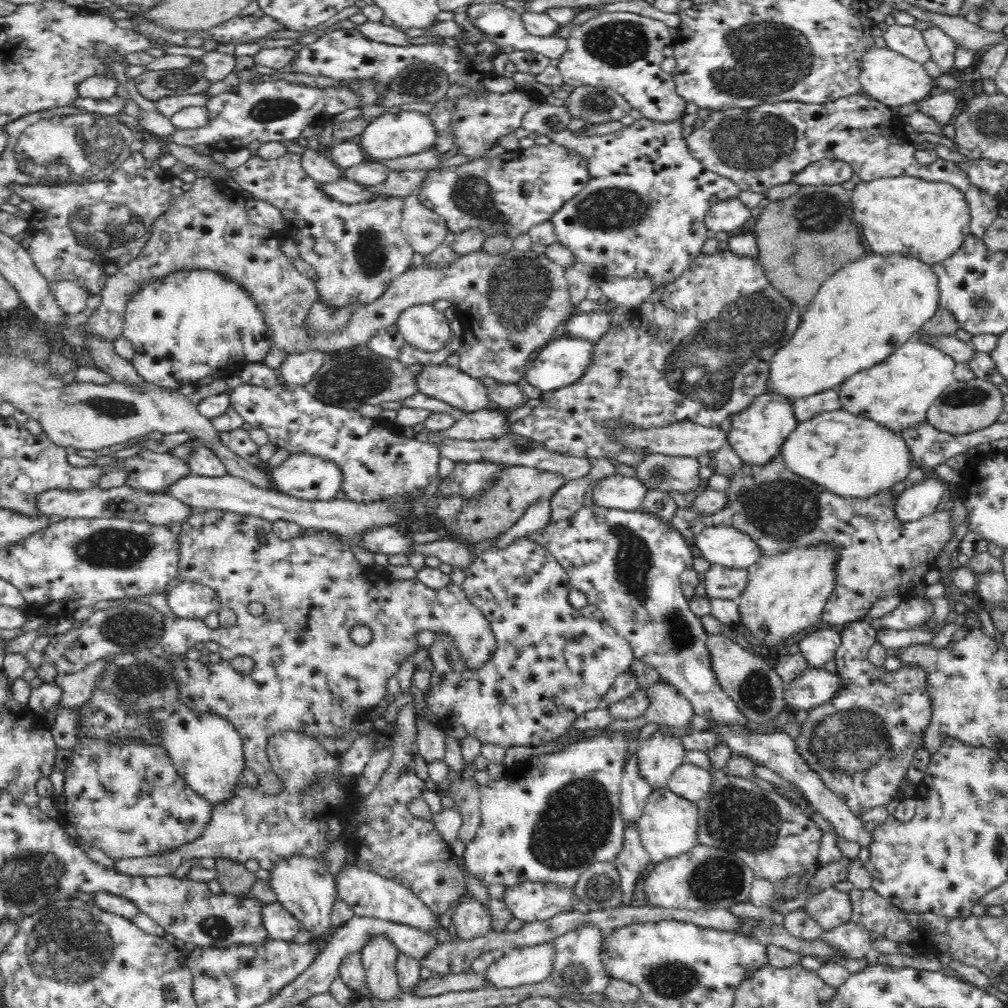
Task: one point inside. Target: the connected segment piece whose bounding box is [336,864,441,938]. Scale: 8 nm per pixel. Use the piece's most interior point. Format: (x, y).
(368, 894)

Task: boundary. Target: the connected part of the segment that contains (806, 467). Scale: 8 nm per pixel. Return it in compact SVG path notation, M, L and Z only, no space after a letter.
M842 407L834 410L820 410L806 420L797 420L794 430L782 440L779 454L794 474L809 478L829 489L830 492L836 492L842 496L872 496L876 490L886 490L905 480L911 470L909 446L904 436L896 435L874 420L848 412Z

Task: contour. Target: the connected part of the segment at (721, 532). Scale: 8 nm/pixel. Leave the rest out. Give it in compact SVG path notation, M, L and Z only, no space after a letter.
M707 523L696 542L707 561L730 568L747 568L764 555L753 536L732 524Z

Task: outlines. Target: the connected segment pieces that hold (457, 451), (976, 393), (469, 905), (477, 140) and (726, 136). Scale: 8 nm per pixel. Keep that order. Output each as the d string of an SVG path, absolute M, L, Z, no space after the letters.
M514 431L504 432L486 440L459 441L458 439L446 439L443 444L442 457L451 459L453 462L492 462L494 465L504 466L530 466L538 470L546 470L562 475L566 481L582 478L591 469L591 464L585 456L562 454L545 446L528 436L516 434Z
M974 377L968 382L954 381L930 405L927 422L942 432L950 434L968 434L986 428L998 422L1007 398L1002 394L998 385L987 380Z
M475 898L459 899L459 906L453 914L458 935L461 940L470 942L474 938L485 936L490 931L490 915Z
M530 88L519 89L508 94L490 93L476 97L466 95L458 101L455 118L454 132L457 134L457 143L461 148L461 154L468 157L480 158L494 146L497 146L500 136L513 133L520 127L522 114L532 108L531 100L539 99L542 96Z
M862 92L840 96L834 102L806 102L804 100L778 100L778 102L762 102L750 108L722 108L713 110L704 118L704 122L695 128L686 138L690 154L704 169L718 176L726 177L740 188L740 191L764 193L772 186L787 184L802 171L804 166L822 158L843 160L852 167L853 173L863 182L878 178L901 175L916 176L925 180L940 181L952 184L958 191L964 192L969 203L971 215L970 231L976 237L983 238L989 225L999 216L1002 202L1000 196L994 197L986 189L978 187L970 181L970 177L962 170L961 165L938 157L930 164L918 164L914 159L914 144L907 138L904 122L900 121L894 110L879 100L868 97Z

